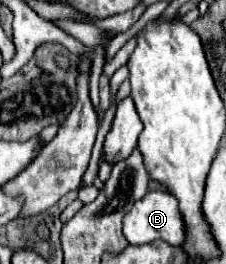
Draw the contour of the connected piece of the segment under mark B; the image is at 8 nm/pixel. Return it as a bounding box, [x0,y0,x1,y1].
[124,190,186,246]

